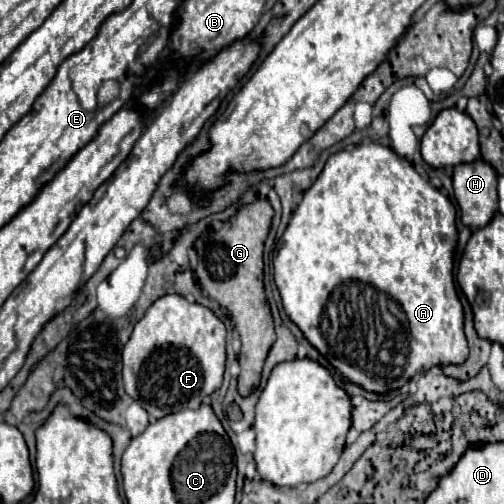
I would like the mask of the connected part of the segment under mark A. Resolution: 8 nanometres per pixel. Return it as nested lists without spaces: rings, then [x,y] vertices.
[[[362,143],[350,151],[338,151],[330,155],[324,171],[316,183],[304,193],[298,209],[292,213],[290,225],[282,235],[282,245],[274,257],[274,281],[282,297],[282,305],[292,323],[300,327],[304,337],[320,351],[320,355],[342,375],[344,381],[360,385],[370,393],[390,393],[406,385],[414,375],[424,373],[432,367],[442,365],[462,365],[468,359],[468,345],[464,337],[464,307],[458,299],[454,285],[454,249],[458,243],[456,231],[456,209],[438,189],[422,179],[418,171],[402,157],[398,157],[390,147],[382,143]]]

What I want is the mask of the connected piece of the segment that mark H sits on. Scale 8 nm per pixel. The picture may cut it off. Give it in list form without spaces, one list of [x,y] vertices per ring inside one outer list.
[[[482,159],[458,165],[452,173],[454,195],[460,205],[462,223],[470,229],[480,229],[498,213],[498,175]]]

